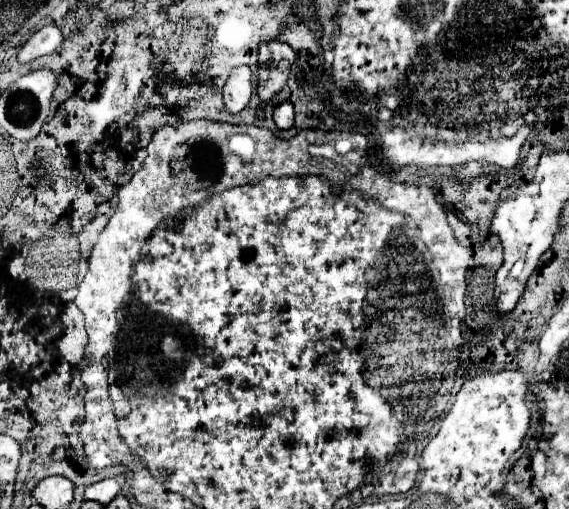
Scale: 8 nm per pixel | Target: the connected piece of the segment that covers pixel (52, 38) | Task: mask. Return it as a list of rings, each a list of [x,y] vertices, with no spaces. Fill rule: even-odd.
[[[48,25],[42,27],[40,31],[36,31],[18,51],[18,61],[20,63],[30,63],[32,59],[36,59],[38,55],[48,55],[52,51],[58,51],[62,45],[64,37],[62,31],[56,25]]]

